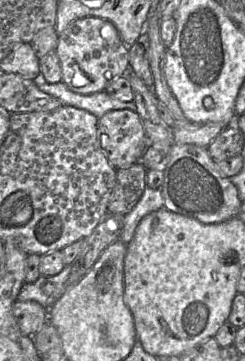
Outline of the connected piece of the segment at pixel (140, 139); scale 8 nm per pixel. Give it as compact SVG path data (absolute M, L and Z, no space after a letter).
M130 109L109 111L99 118L97 137L101 151L116 170L139 162L146 149L140 117Z

